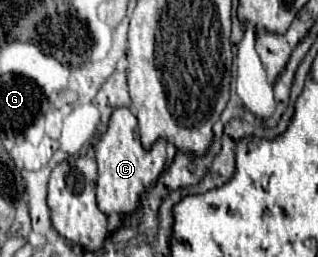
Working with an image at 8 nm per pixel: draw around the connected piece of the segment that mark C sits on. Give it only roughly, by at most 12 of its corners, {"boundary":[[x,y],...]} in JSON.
{"boundary":[[128,107],[96,143],[98,207],[130,215],[164,171]]}

